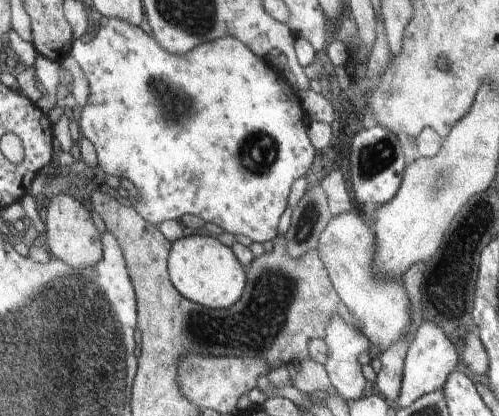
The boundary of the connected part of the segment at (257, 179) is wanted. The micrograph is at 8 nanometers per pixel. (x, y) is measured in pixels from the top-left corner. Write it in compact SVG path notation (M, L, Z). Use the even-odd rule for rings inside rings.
M101 18L97 36L89 43L76 39L72 55L78 60L81 68L90 80L92 94L89 104L78 111L81 135L93 141L97 147L99 166L106 174L123 179L129 179L140 190L141 199L137 199L136 209L149 221L157 226L165 221L178 220L187 214L195 214L205 220L213 222L223 230L234 235L244 234L255 242L269 242L279 238L279 224L281 218L290 206L290 196L294 184L307 176L307 170L313 164L315 148L307 138L307 113L304 109L299 92L289 86L282 71L269 64L267 59L261 58L247 43L237 37L225 37L213 42L199 45L186 55L171 53L152 34L145 32L128 20L122 18Z

